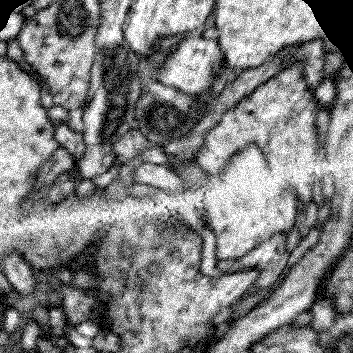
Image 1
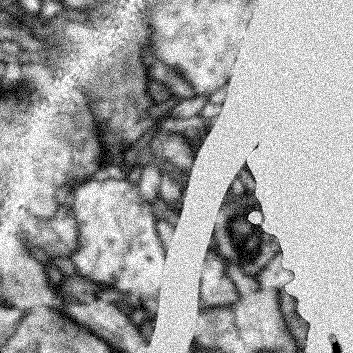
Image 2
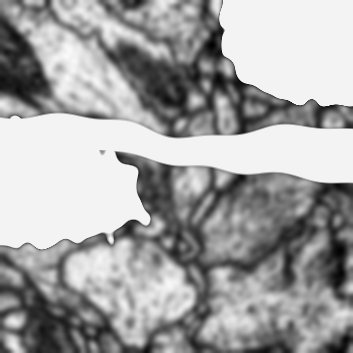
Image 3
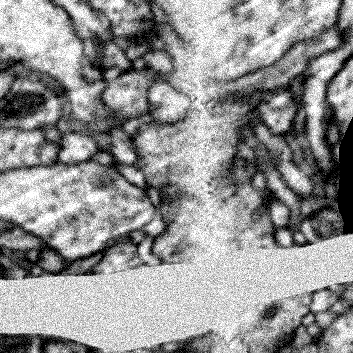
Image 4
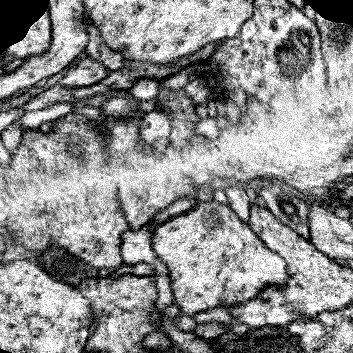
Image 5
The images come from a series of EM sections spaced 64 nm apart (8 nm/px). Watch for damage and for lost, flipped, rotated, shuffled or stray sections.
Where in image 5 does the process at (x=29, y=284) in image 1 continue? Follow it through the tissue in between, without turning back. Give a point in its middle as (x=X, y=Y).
(x=85, y=72)

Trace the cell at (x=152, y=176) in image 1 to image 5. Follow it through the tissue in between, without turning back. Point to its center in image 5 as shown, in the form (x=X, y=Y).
(x=240, y=202)

